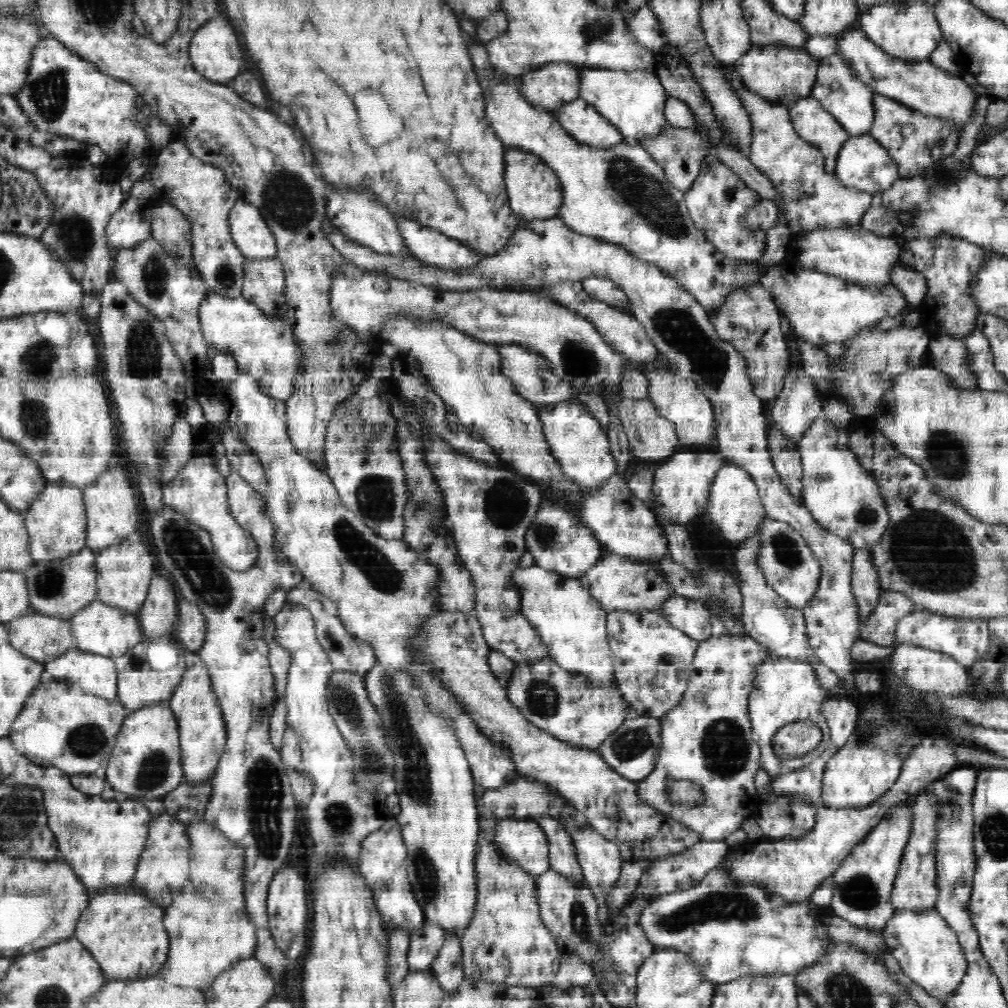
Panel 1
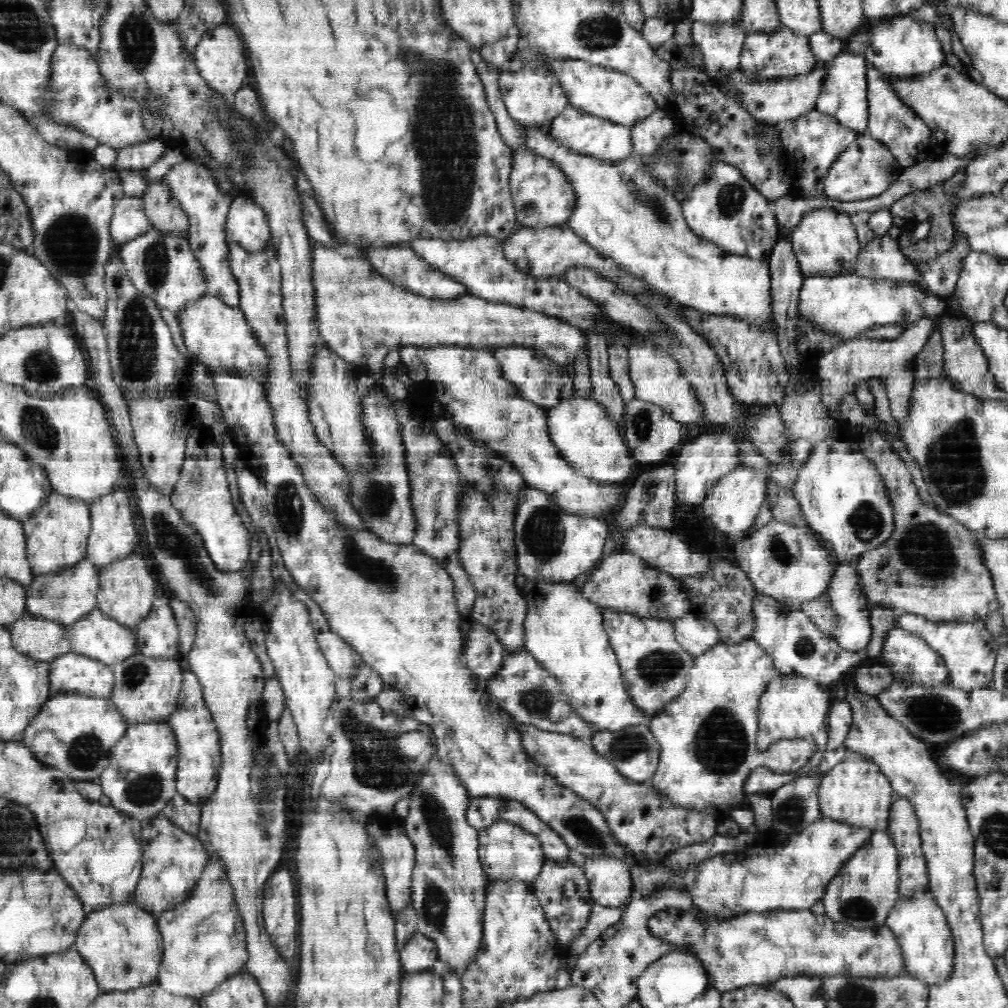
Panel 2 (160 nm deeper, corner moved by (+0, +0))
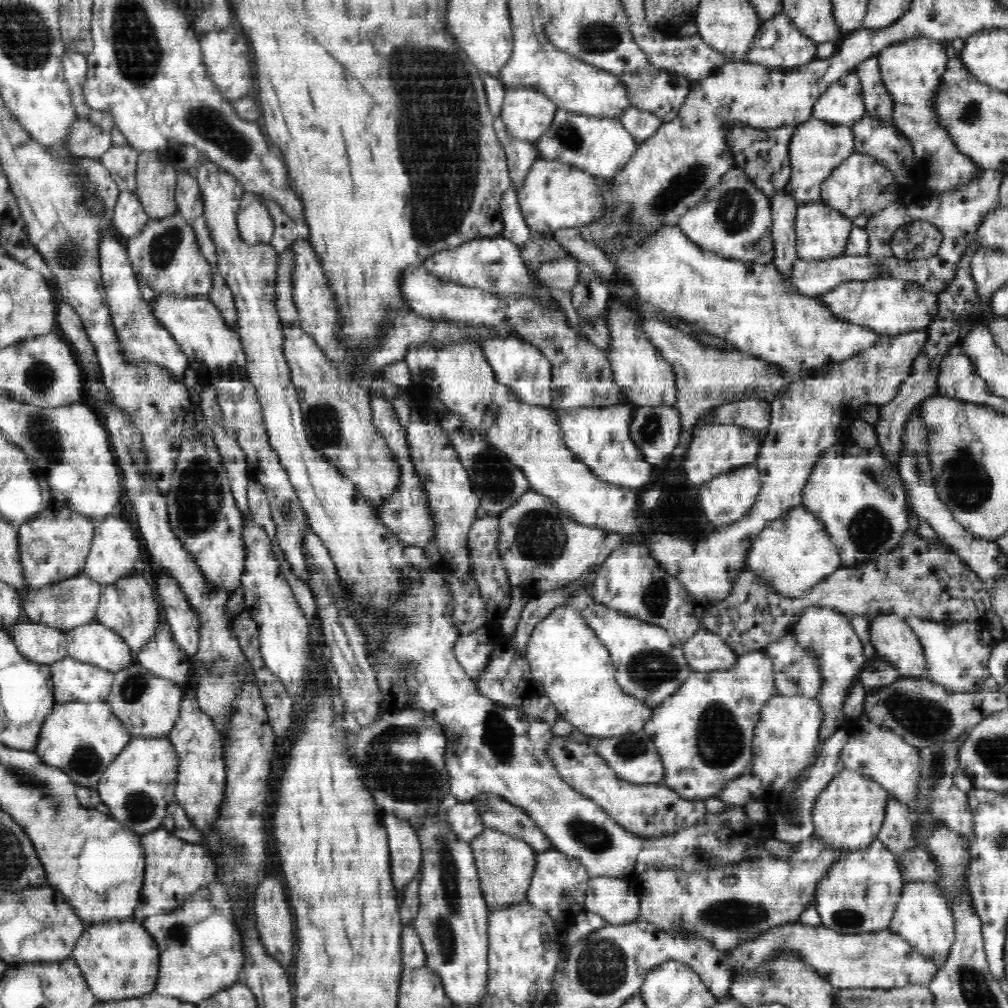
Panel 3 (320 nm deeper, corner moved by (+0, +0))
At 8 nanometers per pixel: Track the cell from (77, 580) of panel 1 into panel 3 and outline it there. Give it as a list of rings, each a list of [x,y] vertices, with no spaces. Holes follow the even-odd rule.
[[[81,571],[72,578],[28,590],[22,594],[23,617],[34,623],[46,623],[48,626],[58,627],[63,632],[84,626],[95,620],[103,588],[103,585]]]

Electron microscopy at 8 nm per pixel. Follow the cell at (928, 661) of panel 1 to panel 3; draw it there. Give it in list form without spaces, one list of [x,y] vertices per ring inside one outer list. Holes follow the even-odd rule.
[[[889,614],[872,619],[869,639],[870,644],[873,644],[876,650],[876,657],[890,663],[901,674],[902,678],[925,679],[927,677],[929,672],[928,650],[924,648],[918,636],[912,632],[904,617]]]

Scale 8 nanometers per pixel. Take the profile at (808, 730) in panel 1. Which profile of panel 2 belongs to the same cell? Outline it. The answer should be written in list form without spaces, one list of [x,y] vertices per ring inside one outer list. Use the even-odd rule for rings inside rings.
[[[754,638],[738,643],[714,643],[705,654],[697,655],[682,694],[675,701],[664,705],[648,723],[652,735],[661,746],[656,774],[649,782],[664,801],[690,811],[710,813],[716,818],[730,818],[733,808],[748,803],[745,786],[755,768],[767,766],[772,772],[794,773],[808,766],[817,749],[813,736],[776,740],[766,752],[758,751],[756,746],[759,730],[757,707],[765,688],[777,673],[771,656]]]

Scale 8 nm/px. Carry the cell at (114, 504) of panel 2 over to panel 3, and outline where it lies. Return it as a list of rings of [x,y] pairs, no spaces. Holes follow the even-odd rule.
[[[106,515],[95,527],[95,536],[82,570],[83,573],[90,575],[104,587],[109,583],[116,582],[122,576],[128,575],[130,571],[134,570],[136,560],[140,558],[140,544],[132,534],[134,534],[132,526],[126,520]]]

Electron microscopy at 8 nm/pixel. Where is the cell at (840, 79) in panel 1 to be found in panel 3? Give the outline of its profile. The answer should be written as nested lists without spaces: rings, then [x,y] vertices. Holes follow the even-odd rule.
[[[849,71],[821,94],[812,110],[814,118],[842,126],[854,126],[866,113],[859,75]]]

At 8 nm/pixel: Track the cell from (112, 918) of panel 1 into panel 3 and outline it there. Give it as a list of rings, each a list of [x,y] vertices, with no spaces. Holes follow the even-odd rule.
[[[134,915],[87,925],[70,956],[78,963],[96,1000],[136,998],[155,990],[160,951],[150,931]]]

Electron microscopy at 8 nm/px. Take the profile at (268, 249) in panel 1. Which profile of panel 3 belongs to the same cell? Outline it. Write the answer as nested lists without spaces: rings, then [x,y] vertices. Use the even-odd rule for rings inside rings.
[[[244,192],[237,210],[236,226],[241,240],[248,245],[269,246],[274,232],[274,221],[256,193]]]

